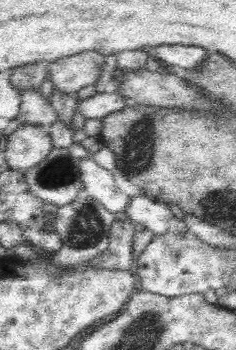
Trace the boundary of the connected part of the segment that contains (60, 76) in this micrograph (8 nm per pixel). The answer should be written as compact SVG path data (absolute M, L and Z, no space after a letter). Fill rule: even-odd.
M94 51L77 53L70 57L59 59L46 67L47 79L53 85L54 92L66 97L77 97L79 90L95 84L100 78L104 56Z

